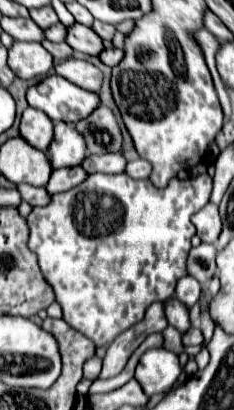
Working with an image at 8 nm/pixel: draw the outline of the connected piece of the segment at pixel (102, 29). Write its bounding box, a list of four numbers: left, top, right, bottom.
[91,21,115,43]

